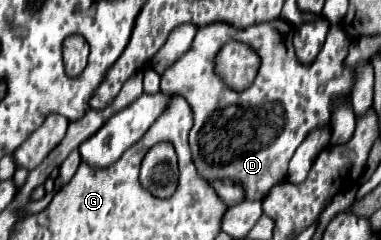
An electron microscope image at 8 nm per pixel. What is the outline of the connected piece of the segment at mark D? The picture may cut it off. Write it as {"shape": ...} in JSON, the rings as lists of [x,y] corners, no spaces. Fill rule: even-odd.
{"shape":[[[278,18],[238,30],[226,22],[198,28],[190,50],[164,70],[160,90],[166,96],[180,94],[194,112],[190,150],[198,174],[208,180],[234,180],[244,190],[244,200],[262,200],[268,190],[286,178],[288,162],[306,134],[330,122],[332,100],[350,94],[354,74],[344,66],[350,38],[340,26],[330,26],[324,48],[312,64],[300,64],[292,46],[294,28]],[[231,40],[244,42],[260,54],[260,70],[254,84],[242,92],[230,90],[212,68],[216,52]]]}

